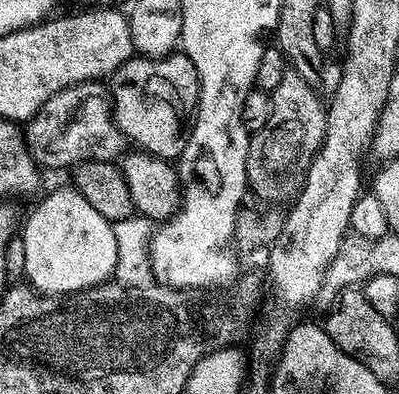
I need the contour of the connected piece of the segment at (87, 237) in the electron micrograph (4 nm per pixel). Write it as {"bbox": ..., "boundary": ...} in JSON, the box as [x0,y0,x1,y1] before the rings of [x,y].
{"bbox":[23,188,116,299],"boundary":[[[75,188],[57,189],[49,194],[23,221],[28,284],[38,294],[58,299],[106,284],[116,267],[113,224],[103,219]]]}

